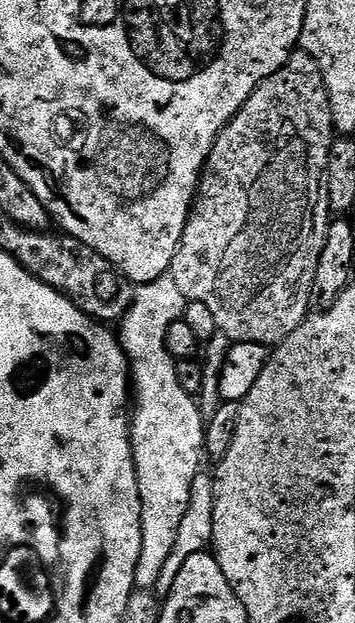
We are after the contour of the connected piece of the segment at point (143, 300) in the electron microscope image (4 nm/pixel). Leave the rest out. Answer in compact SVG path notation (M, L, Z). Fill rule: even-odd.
M167 274L156 278L151 284L143 284L135 291L134 302L129 311L120 321L120 339L122 341L122 349L126 352L126 358L130 361L130 369L132 371L132 392L136 397L136 411L132 416L132 425L130 428L130 444L134 448L134 465L136 466L136 474L138 475L138 485L140 486L140 498L142 499L142 554L138 569L136 570L135 585L142 590L154 590L157 586L157 579L160 578L161 572L165 568L170 556L174 550L179 547L179 536L181 534L181 523L184 516L189 510L189 502L193 494L193 483L199 473L203 471L202 460L204 461L204 449L206 447L206 433L208 429L207 421L204 419L201 409L199 408L199 401L195 397L190 396L187 390L184 390L178 377L178 365L176 357L170 351L170 329L183 319L186 315L186 307L188 305L187 298L180 292L180 286L176 286L173 276Z

